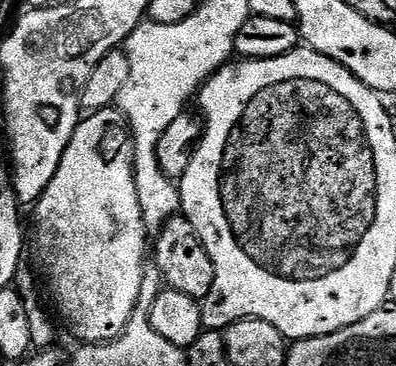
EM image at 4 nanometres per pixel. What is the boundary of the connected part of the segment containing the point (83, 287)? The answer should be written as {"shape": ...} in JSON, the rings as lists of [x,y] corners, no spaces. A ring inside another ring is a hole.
{"shape":[[[117,107],[100,108],[89,113],[87,118],[79,119],[76,130],[60,158],[60,166],[48,182],[44,194],[40,197],[37,204],[33,205],[34,212],[34,240],[38,243],[38,252],[42,255],[42,272],[46,275],[46,288],[50,291],[50,296],[54,299],[54,304],[58,307],[58,312],[64,319],[70,323],[70,328],[74,331],[75,336],[82,340],[84,344],[104,344],[108,341],[115,340],[126,330],[127,323],[131,314],[137,308],[140,286],[145,276],[146,262],[144,254],[148,252],[148,240],[146,244],[146,235],[148,229],[143,222],[143,212],[140,210],[140,202],[136,195],[135,176],[134,176],[134,158],[135,146],[134,139],[130,133],[129,120],[123,112],[118,111]]]}

